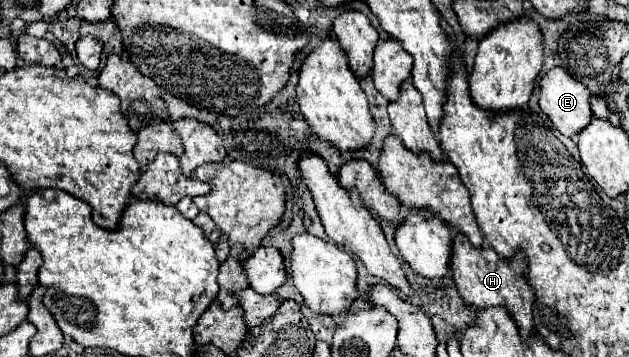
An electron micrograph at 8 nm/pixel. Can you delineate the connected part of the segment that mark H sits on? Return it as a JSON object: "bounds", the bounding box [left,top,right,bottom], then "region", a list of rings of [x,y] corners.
{"bounds":[451,233,535,339],"region":[[[461,233],[455,237],[451,271],[453,271],[453,281],[457,285],[461,299],[467,305],[473,305],[475,309],[505,307],[515,321],[515,325],[521,333],[521,339],[529,339],[531,335],[535,335],[535,325],[533,325],[533,315],[531,315],[531,305],[535,301],[535,293],[525,277],[525,269],[527,269],[525,255],[521,251],[511,261],[503,261],[493,249],[489,249],[489,247],[475,249],[467,241],[467,237]]]}

